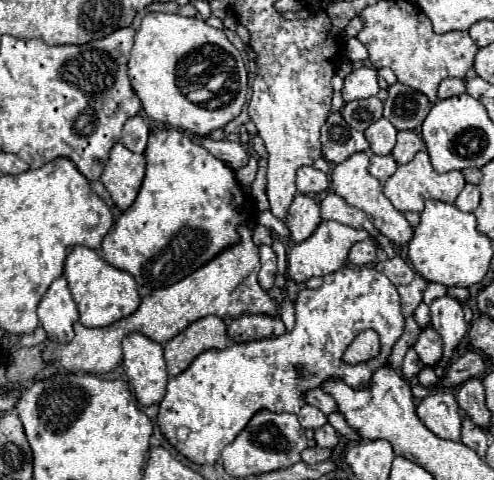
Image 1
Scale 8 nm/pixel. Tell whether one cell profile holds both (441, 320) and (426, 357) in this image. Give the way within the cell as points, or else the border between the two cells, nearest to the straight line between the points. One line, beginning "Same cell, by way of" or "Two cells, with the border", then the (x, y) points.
Two cells, with the border (430, 325), (434, 327), (436, 331), (438, 331), (443, 341), (444, 352), (439, 364)

